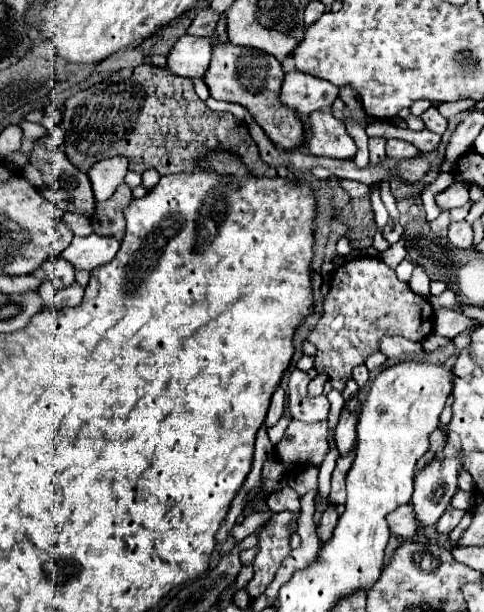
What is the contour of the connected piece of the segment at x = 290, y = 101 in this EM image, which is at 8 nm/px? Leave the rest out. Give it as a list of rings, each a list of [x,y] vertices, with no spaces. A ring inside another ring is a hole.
[[[290,71],[282,83],[282,101],[292,109],[298,109],[298,115],[310,115],[318,109],[328,111],[336,97],[338,87],[308,73]]]

